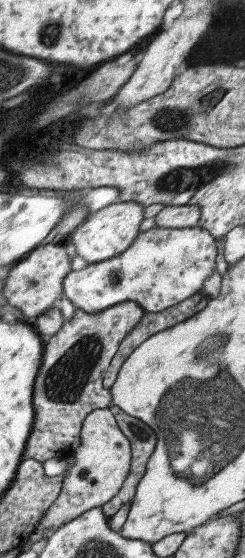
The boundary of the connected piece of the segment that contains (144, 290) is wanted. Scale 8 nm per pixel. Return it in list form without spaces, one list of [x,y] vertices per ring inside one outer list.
[[[154,227],[139,232],[134,242],[119,255],[71,270],[64,279],[64,296],[85,313],[97,313],[118,303],[133,300],[147,312],[158,312],[202,293],[204,281],[212,276],[217,259],[217,242],[209,231],[197,227]]]

